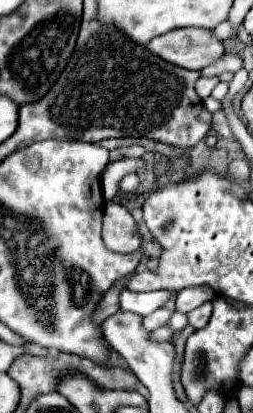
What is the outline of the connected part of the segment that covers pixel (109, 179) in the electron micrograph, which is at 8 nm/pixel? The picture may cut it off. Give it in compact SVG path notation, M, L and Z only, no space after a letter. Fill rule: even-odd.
M122 159L108 163L101 174L101 184L105 201L111 201L118 193L120 180L128 173L141 174L145 170L145 160L135 162L133 159Z

